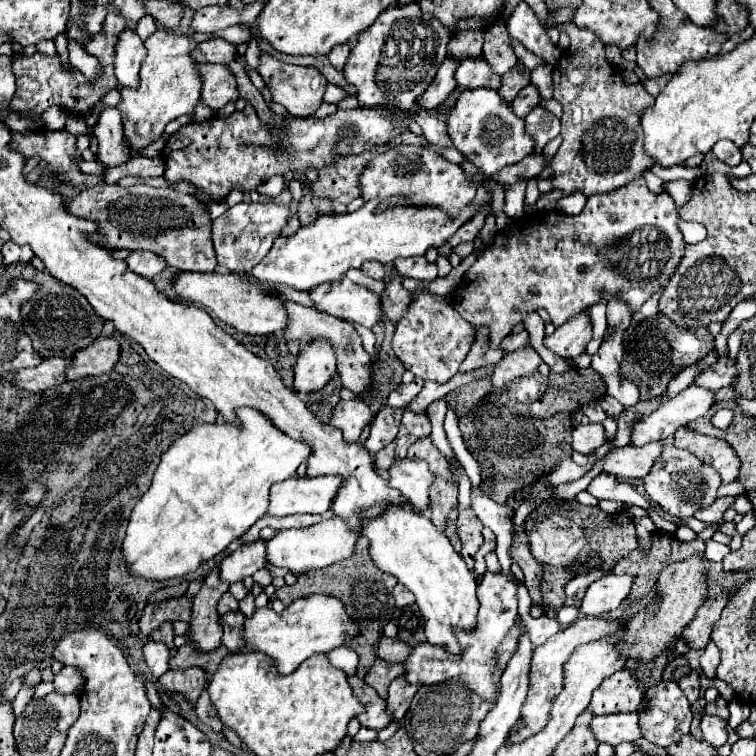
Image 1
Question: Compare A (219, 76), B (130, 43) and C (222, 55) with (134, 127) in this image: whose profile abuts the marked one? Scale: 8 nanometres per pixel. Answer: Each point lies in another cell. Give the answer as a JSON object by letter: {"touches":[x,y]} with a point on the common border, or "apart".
{"A":{"touches":[200,81]},"B":{"touches":[140,69]},"C":{"touches":[192,56]}}

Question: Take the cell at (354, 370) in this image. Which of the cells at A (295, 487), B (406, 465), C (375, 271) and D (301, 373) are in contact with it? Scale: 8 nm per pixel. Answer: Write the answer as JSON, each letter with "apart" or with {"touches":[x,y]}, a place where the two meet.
{"A":"apart","B":"apart","C":"apart","D":{"touches":[331,346]}}

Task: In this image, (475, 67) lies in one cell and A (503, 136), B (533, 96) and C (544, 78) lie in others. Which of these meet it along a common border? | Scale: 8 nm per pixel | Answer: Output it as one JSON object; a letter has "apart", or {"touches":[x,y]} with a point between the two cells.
{"A":{"touches":[480,87]},"B":"apart","C":"apart"}

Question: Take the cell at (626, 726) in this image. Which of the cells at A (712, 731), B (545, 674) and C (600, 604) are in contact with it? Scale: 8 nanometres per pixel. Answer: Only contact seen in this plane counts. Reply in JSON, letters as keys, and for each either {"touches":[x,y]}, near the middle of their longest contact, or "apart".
{"A":"apart","B":"apart","C":"apart"}

